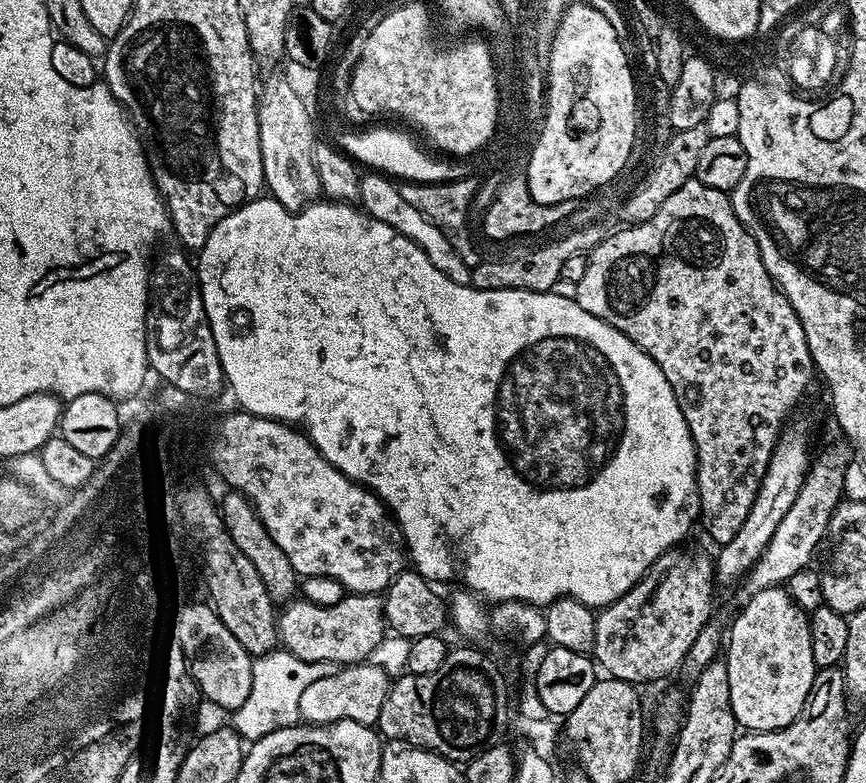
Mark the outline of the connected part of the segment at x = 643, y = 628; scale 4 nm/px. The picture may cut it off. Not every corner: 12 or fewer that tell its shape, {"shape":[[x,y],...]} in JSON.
{"shape":[[663,552],[596,612],[591,655],[643,686],[714,616],[713,557]]}

